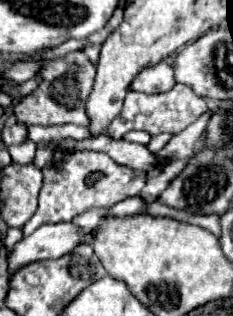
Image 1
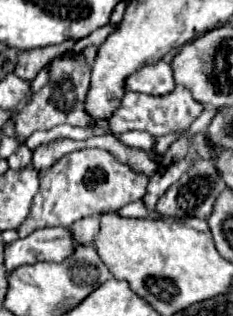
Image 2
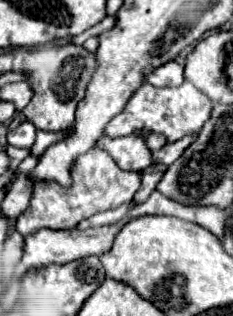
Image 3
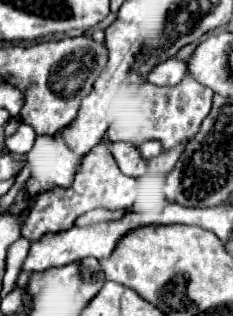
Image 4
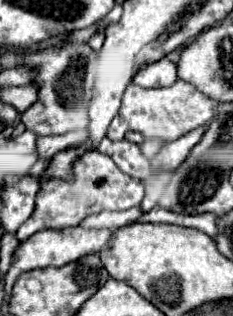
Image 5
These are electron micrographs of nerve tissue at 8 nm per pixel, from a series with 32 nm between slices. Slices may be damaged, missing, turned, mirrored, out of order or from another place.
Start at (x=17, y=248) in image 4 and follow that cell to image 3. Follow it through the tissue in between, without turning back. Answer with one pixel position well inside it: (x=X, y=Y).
(x=13, y=247)

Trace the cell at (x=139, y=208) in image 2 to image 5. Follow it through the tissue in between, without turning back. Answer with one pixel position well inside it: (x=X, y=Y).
(x=116, y=220)

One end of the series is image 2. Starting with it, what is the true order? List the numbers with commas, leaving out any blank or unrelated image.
2, 1, 5, 3, 4

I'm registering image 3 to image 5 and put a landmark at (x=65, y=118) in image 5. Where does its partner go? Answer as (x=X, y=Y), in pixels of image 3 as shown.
(x=58, y=113)

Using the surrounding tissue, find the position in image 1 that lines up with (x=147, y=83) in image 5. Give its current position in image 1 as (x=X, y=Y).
(x=151, y=87)

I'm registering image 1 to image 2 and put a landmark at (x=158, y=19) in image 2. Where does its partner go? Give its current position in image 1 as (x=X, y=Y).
(x=156, y=22)

